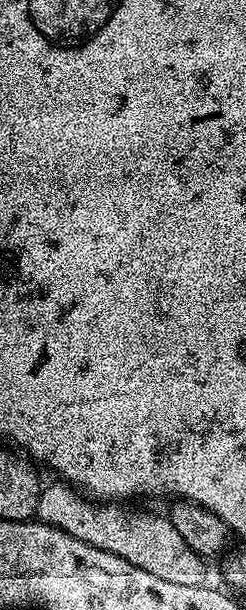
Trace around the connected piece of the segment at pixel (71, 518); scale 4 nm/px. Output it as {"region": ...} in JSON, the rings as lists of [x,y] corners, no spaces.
{"region":[[[55,480],[52,486],[44,485],[40,489],[35,513],[38,521],[61,528],[69,532],[69,536],[85,540],[85,544],[113,552],[113,556],[121,556],[121,560],[129,560],[129,564],[145,568],[145,572],[158,576],[160,580],[169,580],[172,584],[208,585],[208,559],[193,552],[193,548],[181,540],[181,532],[173,528],[170,517],[158,518],[155,514],[146,514],[143,510],[126,510],[123,506],[126,505],[96,504],[84,497],[76,487]]]}

